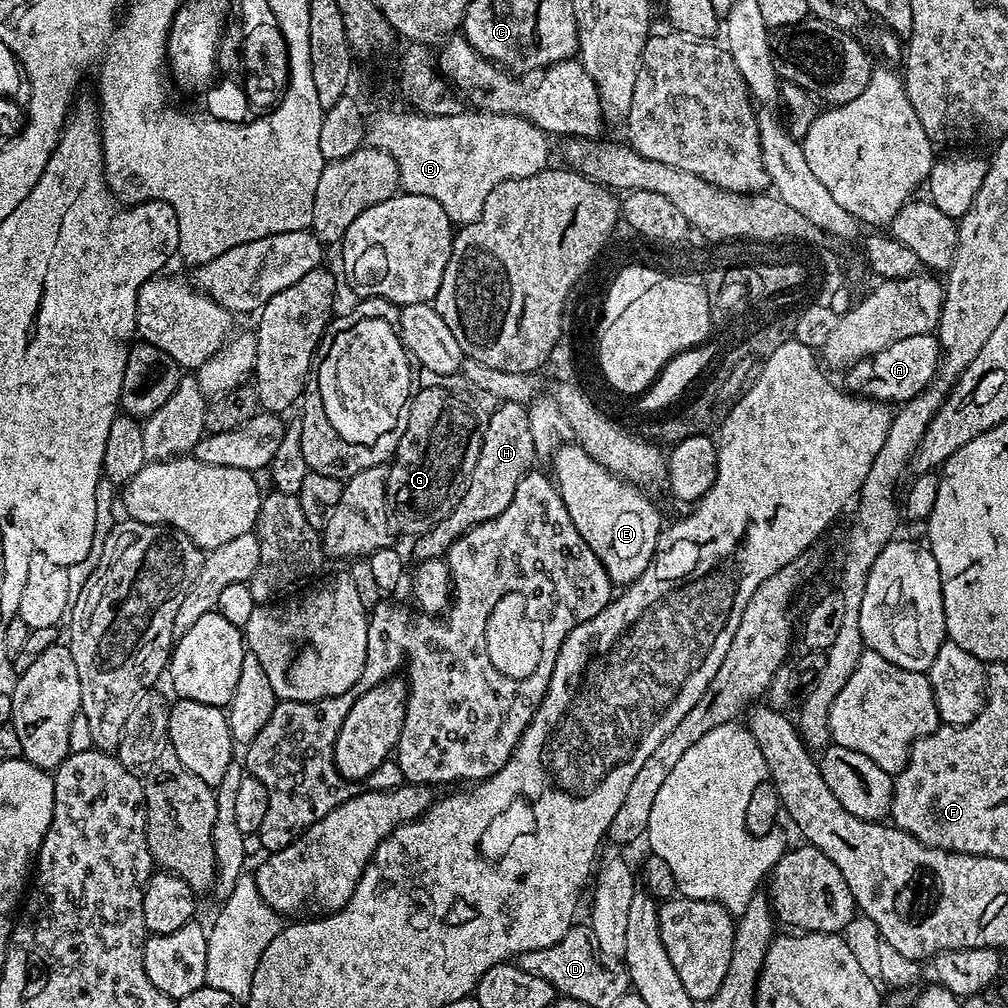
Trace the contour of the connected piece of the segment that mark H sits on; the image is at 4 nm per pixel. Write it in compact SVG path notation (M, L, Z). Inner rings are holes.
M505 400L487 413L482 434L482 446L478 450L478 462L468 480L468 489L458 498L458 506L442 522L434 525L429 532L415 537L412 552L417 561L434 560L443 557L448 548L460 540L470 529L490 518L498 518L502 510L514 499L519 482L527 472L533 471L538 457L534 450L534 438L530 434L528 409L519 400Z

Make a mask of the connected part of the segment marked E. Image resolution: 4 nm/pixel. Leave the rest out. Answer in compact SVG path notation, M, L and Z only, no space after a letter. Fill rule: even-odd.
M564 443L551 457L550 464L556 471L554 483L560 490L566 514L570 514L586 546L598 554L598 562L602 562L613 585L633 584L656 554L656 543L662 531L659 510L640 493L643 491L637 485L606 470L606 466L590 458L578 443Z

